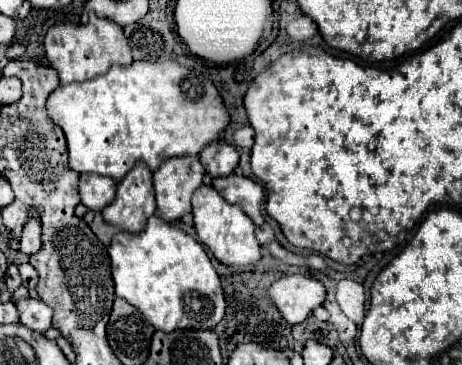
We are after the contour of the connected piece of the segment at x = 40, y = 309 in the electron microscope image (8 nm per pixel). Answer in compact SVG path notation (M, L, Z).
M20 300L18 304L18 312L20 312L20 322L24 326L28 326L30 330L44 334L50 328L52 322L52 308L48 308L42 300Z

